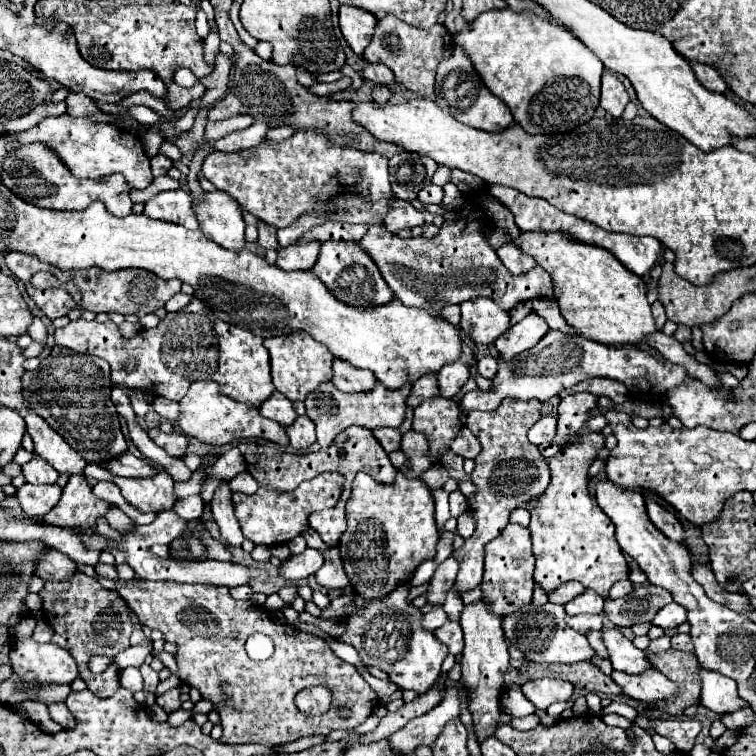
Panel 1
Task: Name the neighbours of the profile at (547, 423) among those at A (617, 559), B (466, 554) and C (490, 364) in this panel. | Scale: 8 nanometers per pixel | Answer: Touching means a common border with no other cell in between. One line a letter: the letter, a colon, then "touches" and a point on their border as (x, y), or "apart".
A: touches (556, 429)
B: touches (528, 431)
C: apart

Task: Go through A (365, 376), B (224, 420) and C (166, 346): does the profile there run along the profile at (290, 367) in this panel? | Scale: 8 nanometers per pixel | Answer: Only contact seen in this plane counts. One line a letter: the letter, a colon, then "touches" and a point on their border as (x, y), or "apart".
A: touches (332, 369)
B: apart
C: touches (269, 363)

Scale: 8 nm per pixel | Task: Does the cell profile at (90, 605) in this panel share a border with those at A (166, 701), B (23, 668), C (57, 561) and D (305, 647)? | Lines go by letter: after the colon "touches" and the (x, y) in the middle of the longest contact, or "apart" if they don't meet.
A: apart
B: touches (70, 654)
C: touches (61, 581)
D: touches (124, 600)

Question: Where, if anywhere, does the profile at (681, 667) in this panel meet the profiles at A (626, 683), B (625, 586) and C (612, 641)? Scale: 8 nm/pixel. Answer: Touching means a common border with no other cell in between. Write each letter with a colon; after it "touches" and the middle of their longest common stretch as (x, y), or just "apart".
A: touches (673, 681)
B: apart
C: touches (649, 660)

